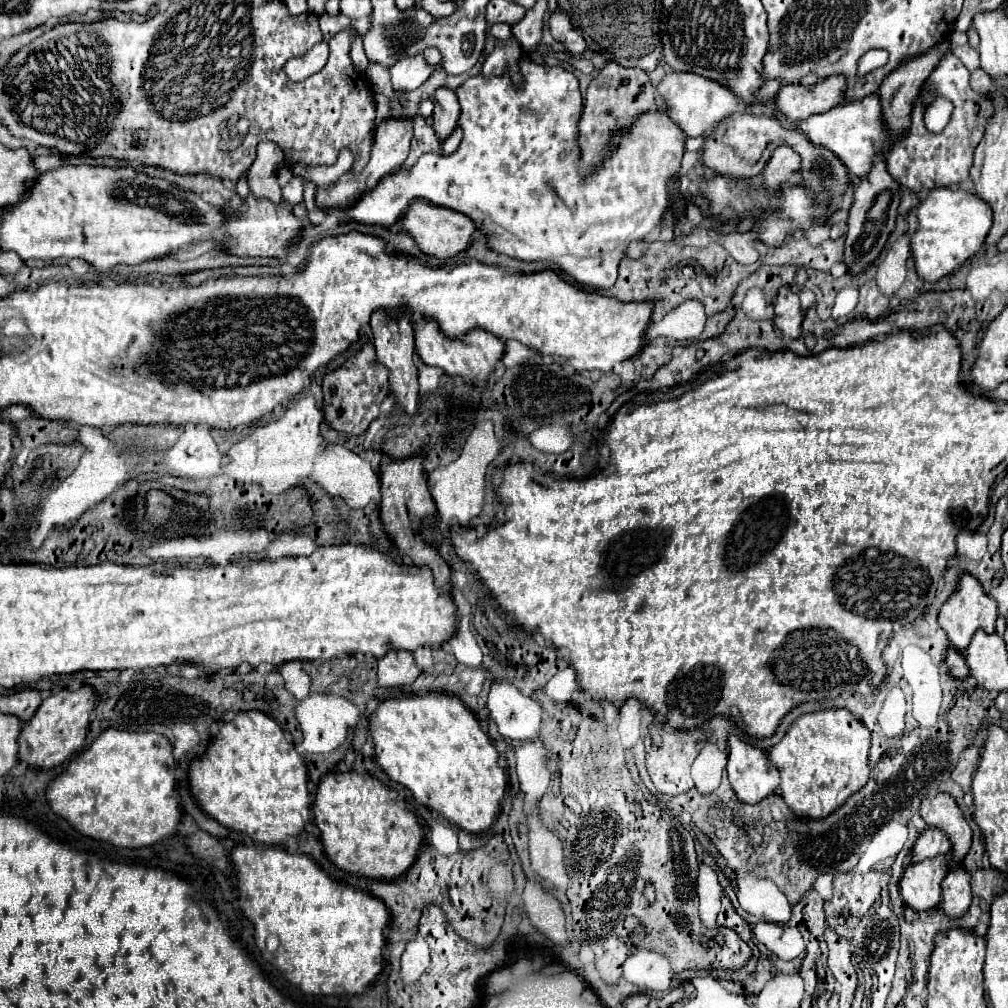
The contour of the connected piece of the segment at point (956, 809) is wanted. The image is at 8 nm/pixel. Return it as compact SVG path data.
M940 792L936 796L926 796L922 800L920 816L926 820L928 826L946 830L952 840L952 854L956 862L962 862L966 852L972 844L972 830L964 820L964 814L958 802L948 794Z

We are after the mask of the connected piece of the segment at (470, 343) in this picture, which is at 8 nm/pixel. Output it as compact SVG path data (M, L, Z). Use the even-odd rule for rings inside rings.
M416 320L414 324L414 342L416 342L416 352L420 354L422 362L428 366L438 366L442 368L446 374L450 376L462 376L462 378L478 378L478 380L488 380L490 374L494 372L496 364L502 358L502 346L504 342L500 338L494 338L494 334L486 332L486 330L470 330L468 334L460 336L460 338L446 338L442 334L442 330L438 328L438 324L434 320Z

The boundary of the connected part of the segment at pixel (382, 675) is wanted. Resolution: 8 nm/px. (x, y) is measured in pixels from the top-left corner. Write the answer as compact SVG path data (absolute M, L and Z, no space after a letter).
M388 650L386 656L378 660L378 684L382 688L396 688L402 684L412 684L420 670L414 662L412 652Z

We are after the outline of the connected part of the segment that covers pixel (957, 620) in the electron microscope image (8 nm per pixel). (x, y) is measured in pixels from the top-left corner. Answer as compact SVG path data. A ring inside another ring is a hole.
M964 574L960 578L958 590L948 598L948 602L944 602L944 606L940 610L940 616L938 616L938 622L946 630L952 646L958 648L958 650L966 650L970 646L970 640L972 640L972 636L974 636L974 632L978 628L982 628L986 634L994 632L996 618L998 618L998 606L996 606L996 602L988 594L984 594L980 582L974 576Z

